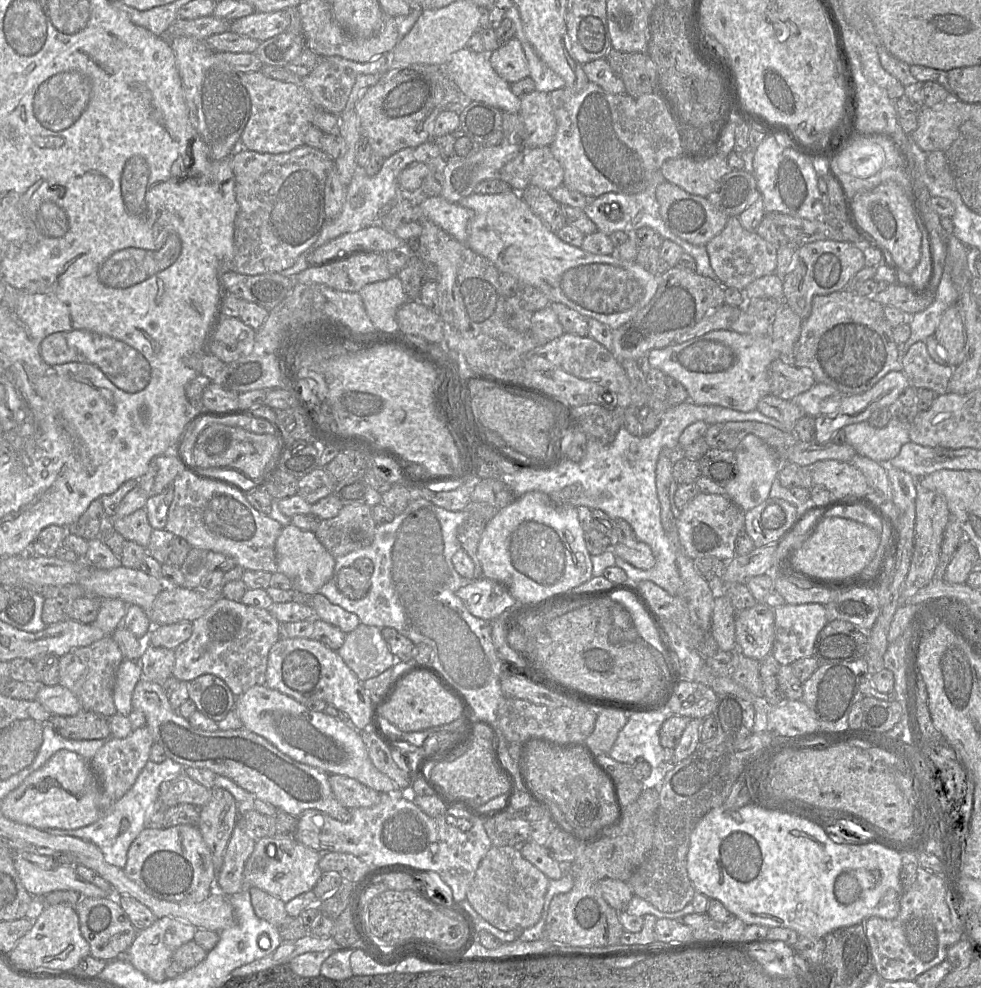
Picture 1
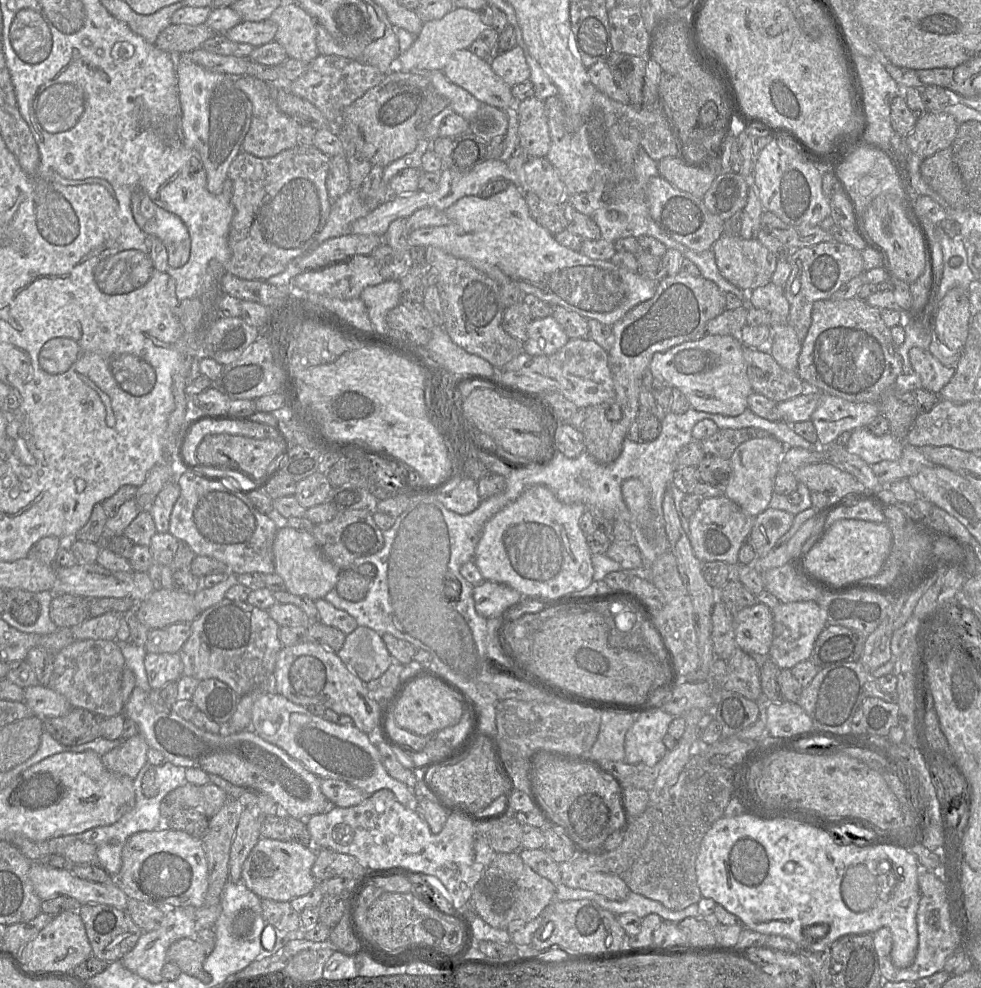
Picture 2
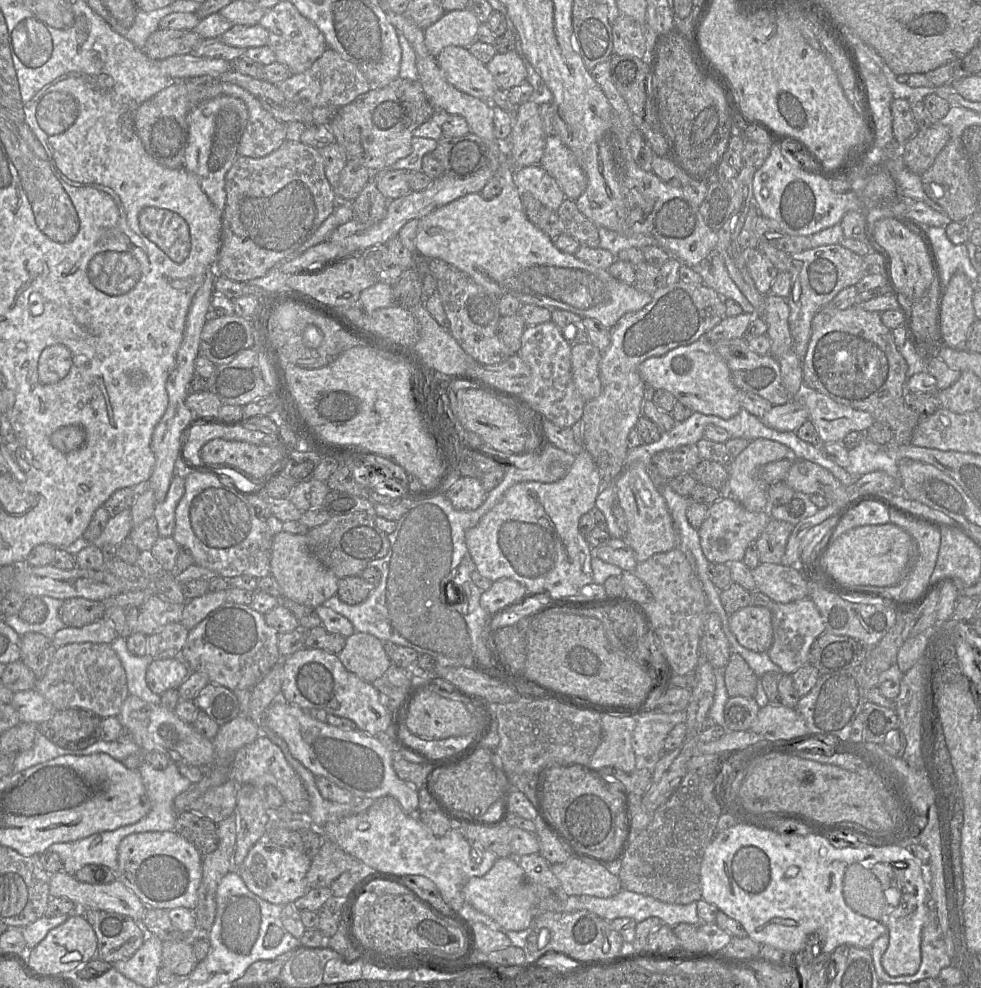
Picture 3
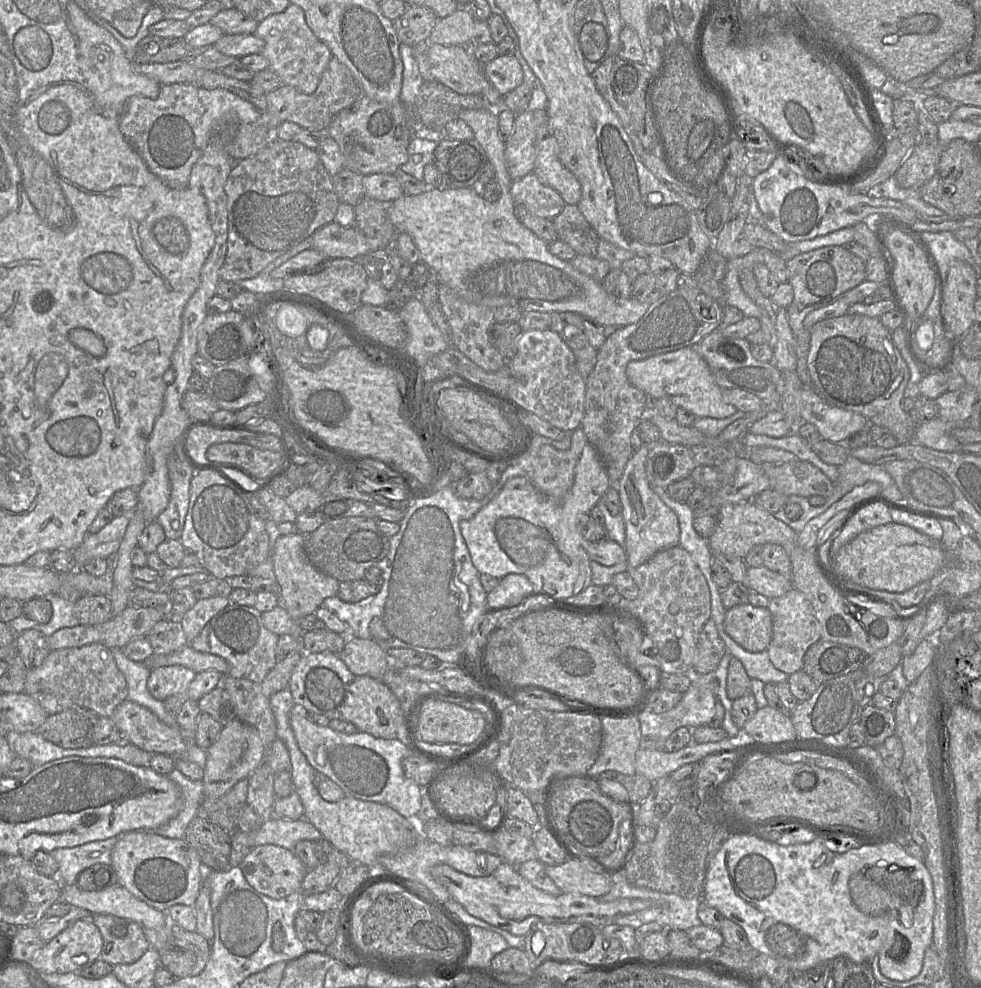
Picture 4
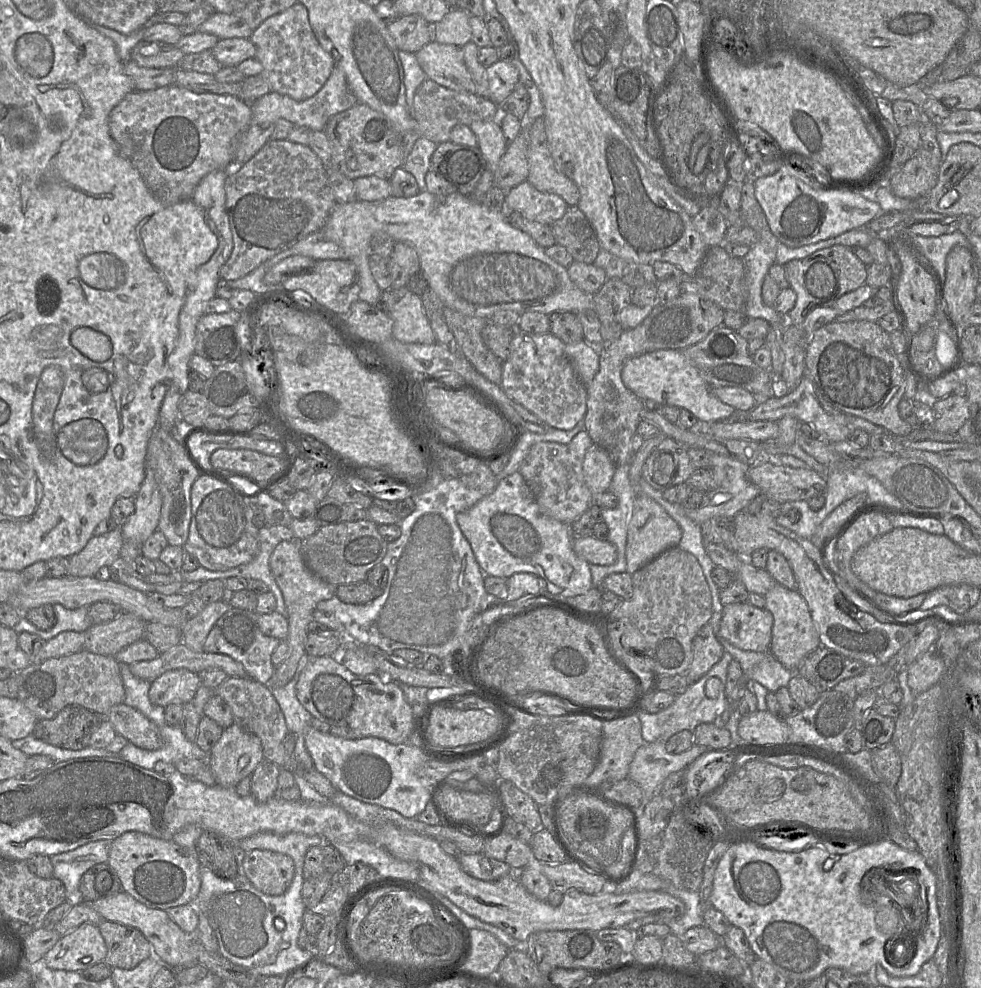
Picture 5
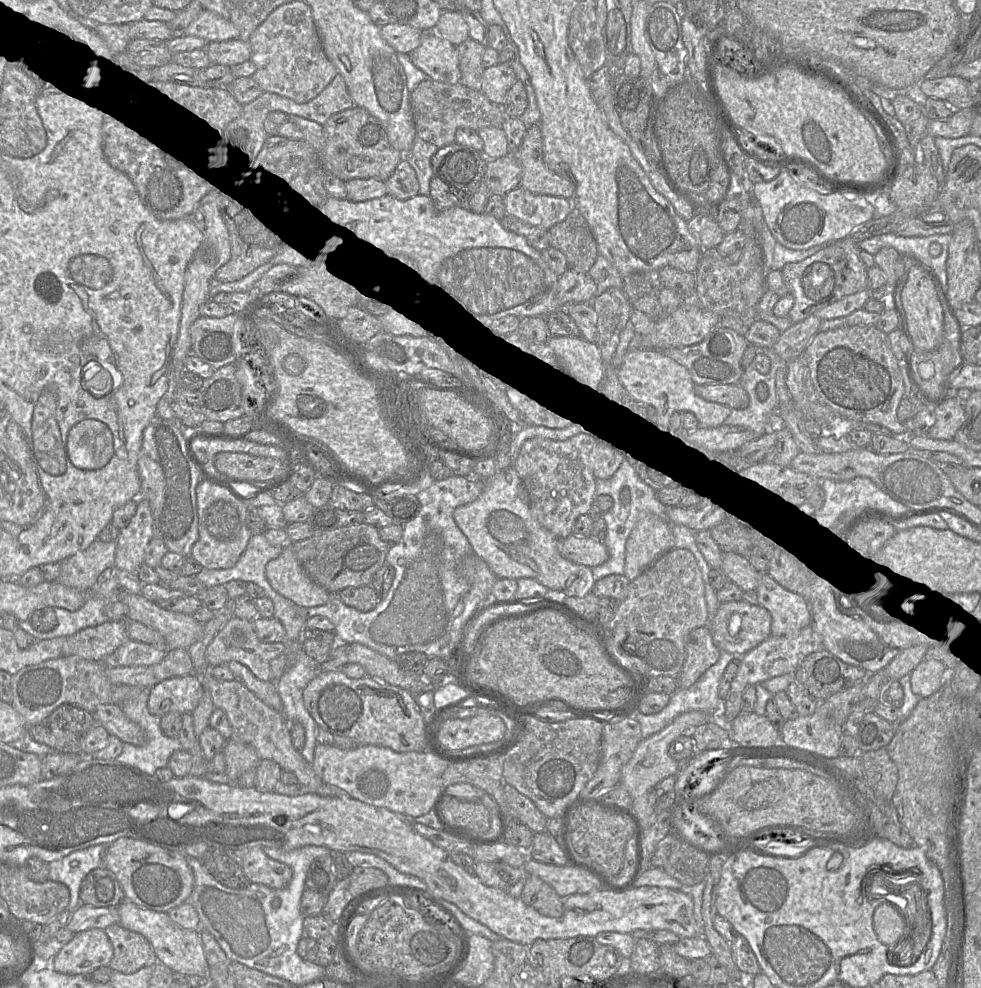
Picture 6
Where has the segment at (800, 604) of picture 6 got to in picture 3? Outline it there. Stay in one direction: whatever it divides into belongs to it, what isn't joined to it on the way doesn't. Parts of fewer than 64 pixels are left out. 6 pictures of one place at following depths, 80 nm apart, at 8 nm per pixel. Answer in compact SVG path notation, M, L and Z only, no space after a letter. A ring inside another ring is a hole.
M809 597L788 603L774 602L771 612L773 642L768 655L783 673L791 675L808 663L813 642L826 631L825 623L817 606Z

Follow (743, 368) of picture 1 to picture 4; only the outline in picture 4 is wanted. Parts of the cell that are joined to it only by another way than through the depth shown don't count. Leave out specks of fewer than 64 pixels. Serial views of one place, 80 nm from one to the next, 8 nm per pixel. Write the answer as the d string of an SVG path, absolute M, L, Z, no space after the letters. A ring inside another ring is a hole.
M684 347L675 351L663 353L663 354L657 354L653 355L651 357L642 359L642 360L632 360L630 361L627 366L626 366L626 376L629 380L629 382L635 386L636 388L640 389L643 391L647 396L652 397L653 399L658 399L658 398L668 398L671 400L676 406L684 408L694 414L696 417L709 417L709 418L716 418L716 419L723 419L728 416L733 415L737 409L732 405L727 403L724 398L723 398L723 389L716 383L716 380L706 363L706 361L698 354L696 349L694 347Z

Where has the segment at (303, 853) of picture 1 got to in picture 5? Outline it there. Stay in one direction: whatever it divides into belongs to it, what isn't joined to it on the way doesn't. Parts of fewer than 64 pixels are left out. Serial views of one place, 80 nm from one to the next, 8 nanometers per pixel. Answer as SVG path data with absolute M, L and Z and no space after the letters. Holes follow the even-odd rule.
M254 849L244 856L242 869L250 883L264 894L283 894L290 886L295 865L288 855Z

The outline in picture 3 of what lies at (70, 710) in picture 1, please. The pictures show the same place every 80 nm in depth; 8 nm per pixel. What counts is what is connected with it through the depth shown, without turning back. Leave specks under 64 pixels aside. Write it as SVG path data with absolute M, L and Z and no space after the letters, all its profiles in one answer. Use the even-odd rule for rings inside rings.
M35 689L13 693L11 704L18 711L20 722L40 724L49 720L57 711Z

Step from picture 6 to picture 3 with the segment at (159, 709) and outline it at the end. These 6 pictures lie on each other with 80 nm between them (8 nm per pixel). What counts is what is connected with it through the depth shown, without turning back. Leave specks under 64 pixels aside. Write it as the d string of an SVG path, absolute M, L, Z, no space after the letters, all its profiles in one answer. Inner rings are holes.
M181 657L154 659L147 668L146 682L152 692L161 695L169 689L178 689L190 673Z

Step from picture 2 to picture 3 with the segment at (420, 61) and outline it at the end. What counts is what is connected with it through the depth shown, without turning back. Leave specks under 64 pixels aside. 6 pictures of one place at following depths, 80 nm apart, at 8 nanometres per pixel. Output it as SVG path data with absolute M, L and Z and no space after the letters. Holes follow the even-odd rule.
M468 9L445 13L424 29L424 42L436 58L447 46L469 47L475 40L480 22Z

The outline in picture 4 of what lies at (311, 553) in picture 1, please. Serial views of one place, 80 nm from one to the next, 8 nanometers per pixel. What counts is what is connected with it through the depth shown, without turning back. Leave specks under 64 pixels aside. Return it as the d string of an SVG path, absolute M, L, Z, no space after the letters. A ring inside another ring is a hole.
M301 533L281 535L272 552L273 570L280 587L280 604L295 623L314 613L326 598L337 595L340 583L310 563L304 550L304 540L305 536Z

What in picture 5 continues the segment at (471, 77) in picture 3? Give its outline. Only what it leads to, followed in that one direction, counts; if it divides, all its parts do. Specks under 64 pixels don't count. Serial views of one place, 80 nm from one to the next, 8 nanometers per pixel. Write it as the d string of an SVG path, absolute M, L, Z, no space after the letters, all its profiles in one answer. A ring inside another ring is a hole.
M432 40L415 55L428 79L455 91L475 93L461 47Z

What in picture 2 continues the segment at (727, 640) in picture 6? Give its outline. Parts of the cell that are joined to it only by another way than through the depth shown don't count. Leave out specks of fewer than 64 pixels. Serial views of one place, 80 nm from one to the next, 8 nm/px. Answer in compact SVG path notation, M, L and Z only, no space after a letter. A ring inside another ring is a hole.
M761 602L733 615L737 647L748 654L768 656L773 640L773 621L772 609Z

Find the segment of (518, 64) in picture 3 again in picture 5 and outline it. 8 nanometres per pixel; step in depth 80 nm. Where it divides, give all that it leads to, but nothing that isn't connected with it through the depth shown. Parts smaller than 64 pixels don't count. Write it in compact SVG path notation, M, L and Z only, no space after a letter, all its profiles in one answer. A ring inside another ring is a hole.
M499 59L486 68L490 99L501 104L519 82L519 71L512 62Z

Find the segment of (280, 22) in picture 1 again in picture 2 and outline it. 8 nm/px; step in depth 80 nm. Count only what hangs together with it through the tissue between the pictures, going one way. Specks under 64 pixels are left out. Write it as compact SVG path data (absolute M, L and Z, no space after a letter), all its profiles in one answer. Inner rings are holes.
M268 18L260 22L241 21L223 34L233 42L259 47L273 41L276 32L277 25Z

